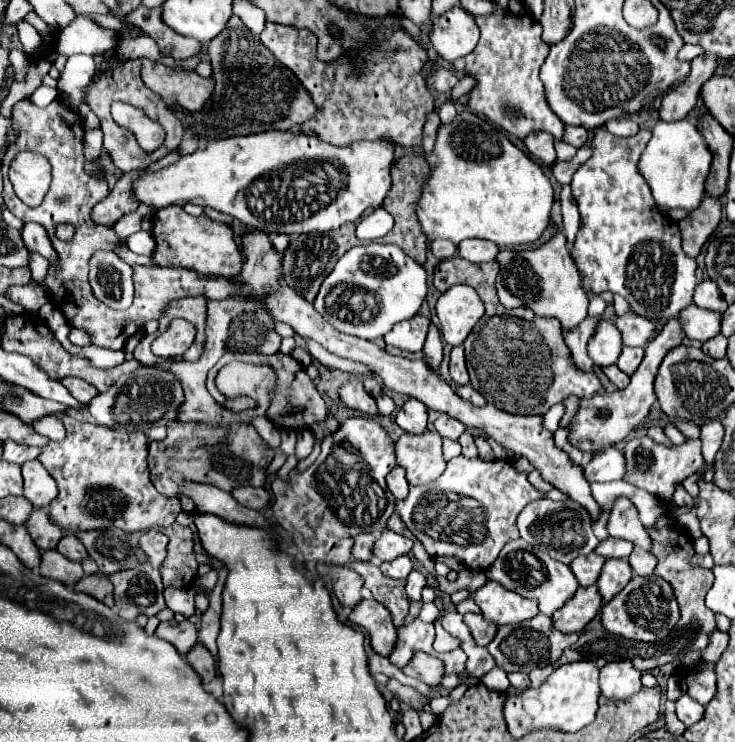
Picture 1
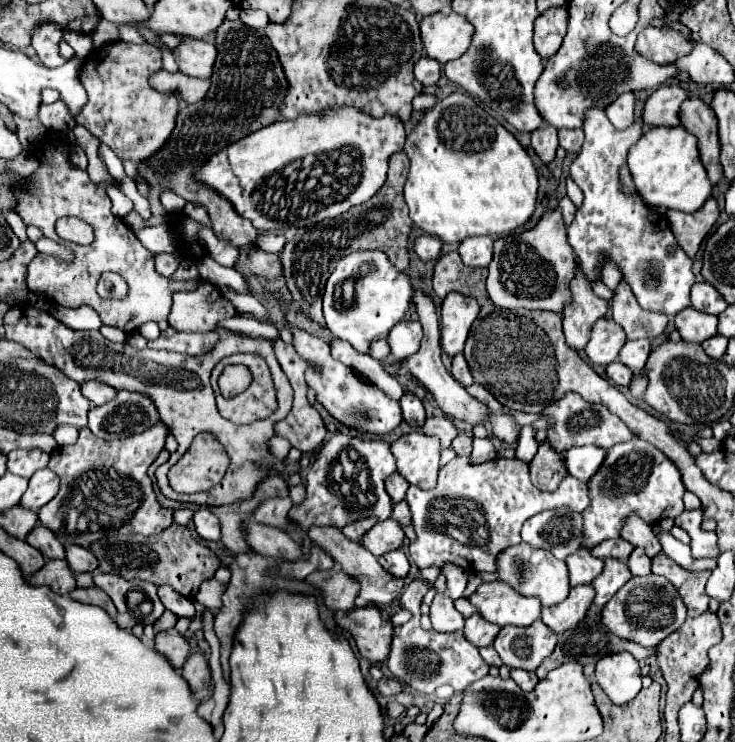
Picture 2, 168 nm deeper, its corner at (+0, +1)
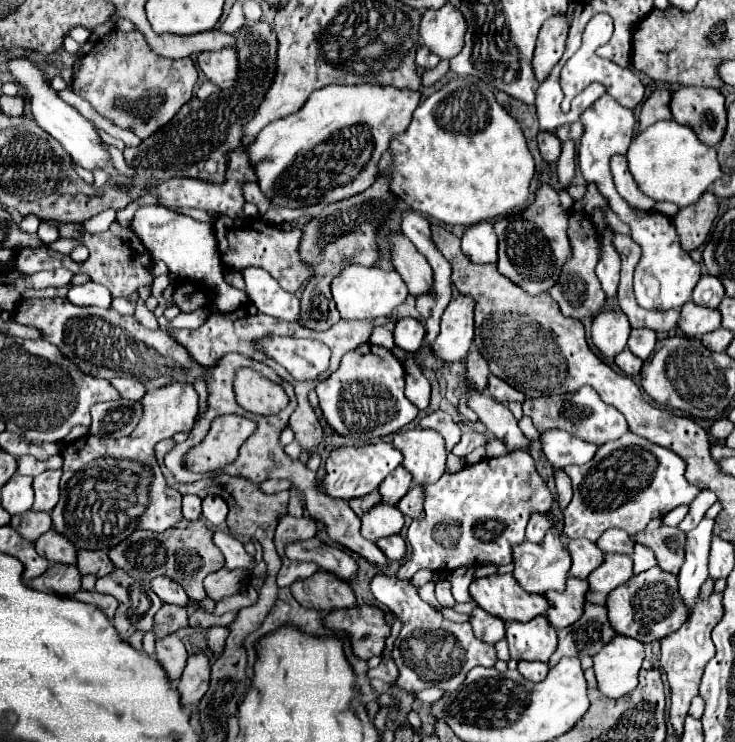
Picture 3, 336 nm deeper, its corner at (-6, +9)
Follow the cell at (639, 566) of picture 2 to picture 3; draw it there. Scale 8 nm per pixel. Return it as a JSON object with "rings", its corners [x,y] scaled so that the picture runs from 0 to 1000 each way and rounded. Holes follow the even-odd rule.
{"rings":[[[873,732],[863,735],[860,753],[863,753],[863,772],[873,772],[873,770],[879,770],[879,767],[884,767],[884,764],[893,761],[893,751],[890,751],[887,740],[882,740]]]}

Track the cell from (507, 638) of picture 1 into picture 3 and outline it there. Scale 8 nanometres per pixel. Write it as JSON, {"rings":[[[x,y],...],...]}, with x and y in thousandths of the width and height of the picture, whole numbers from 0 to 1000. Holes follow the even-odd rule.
{"rings":[[[727,832],[718,840],[691,840],[688,864],[699,891],[746,891],[756,875],[756,848],[743,832]]]}

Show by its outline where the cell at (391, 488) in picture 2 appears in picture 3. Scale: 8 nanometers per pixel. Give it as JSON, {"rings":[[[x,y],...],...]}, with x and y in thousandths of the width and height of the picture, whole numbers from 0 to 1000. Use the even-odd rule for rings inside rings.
{"rings":[[[544,627],[541,632],[536,632],[536,637],[531,637],[531,643],[525,643],[525,648],[520,648],[520,654],[514,656],[514,662],[517,662],[522,678],[541,681],[541,675],[555,664],[558,656],[561,656],[561,643]]]}

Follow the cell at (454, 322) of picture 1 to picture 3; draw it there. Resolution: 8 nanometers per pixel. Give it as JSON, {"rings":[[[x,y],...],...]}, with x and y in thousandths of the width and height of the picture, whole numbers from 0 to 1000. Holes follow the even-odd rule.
{"rings":[[[623,398],[607,414],[599,449],[588,462],[590,481],[618,489],[629,487],[637,478],[637,470],[645,457],[645,403],[637,398]]]}

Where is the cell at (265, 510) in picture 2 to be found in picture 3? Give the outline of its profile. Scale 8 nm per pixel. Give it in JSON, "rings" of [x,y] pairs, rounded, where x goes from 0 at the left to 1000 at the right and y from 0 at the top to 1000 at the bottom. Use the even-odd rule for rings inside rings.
{"rings":[[[389,694],[381,699],[378,710],[376,710],[376,724],[373,724],[373,732],[376,732],[376,743],[381,748],[381,753],[386,751],[386,740],[389,735],[400,732],[400,729],[416,729],[416,726],[424,726],[433,721],[433,710],[430,710],[430,702],[422,699],[422,697],[397,697],[397,694]]]}

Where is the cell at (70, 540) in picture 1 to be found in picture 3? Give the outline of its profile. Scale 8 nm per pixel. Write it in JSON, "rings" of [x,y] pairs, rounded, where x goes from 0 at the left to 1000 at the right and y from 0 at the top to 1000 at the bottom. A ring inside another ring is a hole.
{"rings":[[[106,743],[106,767],[112,775],[131,775],[141,778],[144,772],[155,770],[152,756],[141,743]]]}

